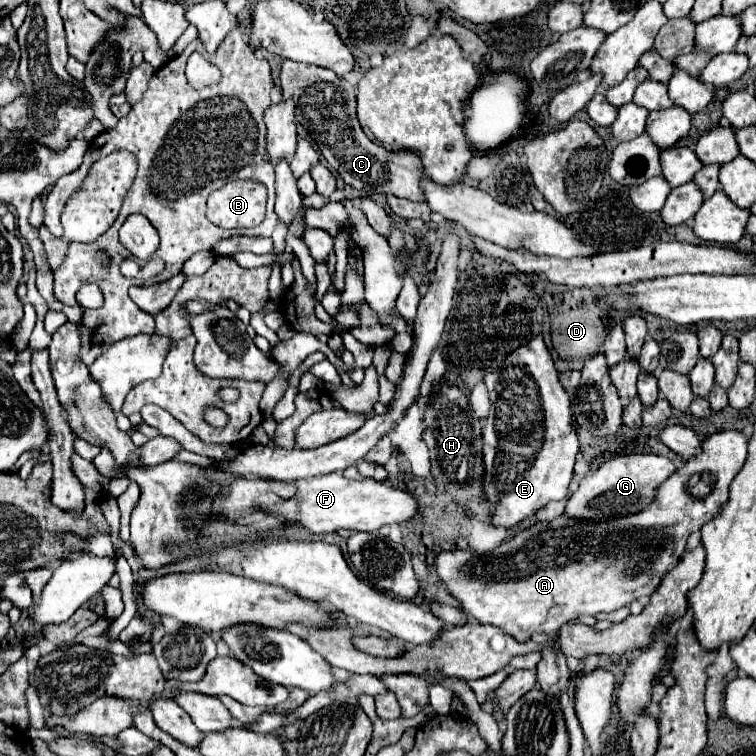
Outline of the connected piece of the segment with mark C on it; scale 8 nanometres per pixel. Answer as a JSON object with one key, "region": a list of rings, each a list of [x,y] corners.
{"region":[[[285,59],[281,67],[281,89],[283,99],[291,99],[297,105],[297,123],[309,131],[329,167],[335,169],[347,185],[375,195],[395,195],[409,201],[425,201],[421,181],[427,179],[427,175],[421,167],[421,159],[409,151],[387,151],[363,133],[355,113],[355,87],[351,83],[343,81],[343,77],[329,69]]]}

